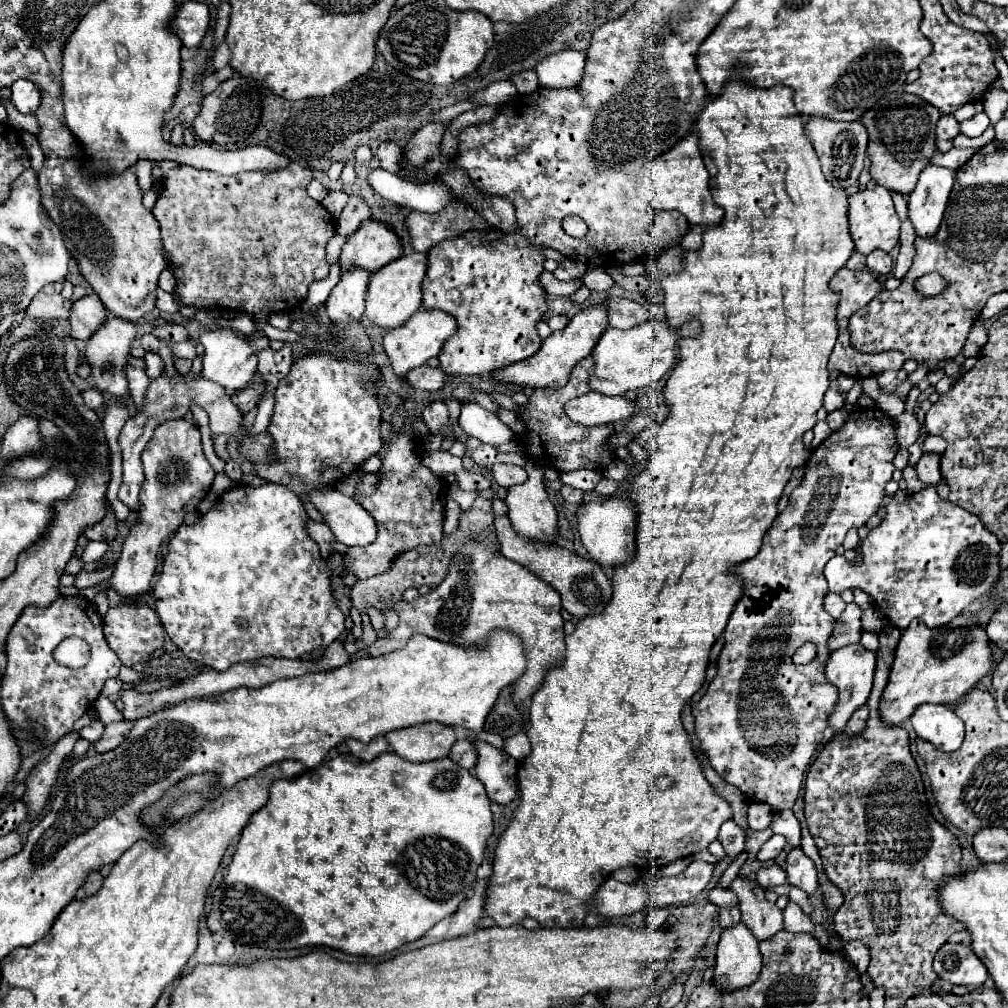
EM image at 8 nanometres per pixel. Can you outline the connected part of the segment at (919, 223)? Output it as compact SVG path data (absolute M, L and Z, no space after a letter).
M927 165L921 171L915 189L909 193L909 219L921 237L937 233L955 175L955 169L939 165Z

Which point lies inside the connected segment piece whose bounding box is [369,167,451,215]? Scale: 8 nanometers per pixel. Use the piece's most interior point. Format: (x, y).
(429, 198)

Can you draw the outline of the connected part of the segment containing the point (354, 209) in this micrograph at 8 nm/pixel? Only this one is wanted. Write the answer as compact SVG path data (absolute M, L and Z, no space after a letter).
M351 195L341 217L337 219L337 233L349 237L351 233L355 233L363 221L367 221L371 217L371 209L367 205L367 201L363 201L363 197Z

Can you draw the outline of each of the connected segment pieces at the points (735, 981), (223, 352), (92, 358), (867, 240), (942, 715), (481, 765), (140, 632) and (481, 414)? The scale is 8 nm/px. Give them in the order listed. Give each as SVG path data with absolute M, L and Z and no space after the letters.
M739 921L725 927L717 945L713 981L725 989L749 985L761 971L759 941L751 929Z
M219 329L219 331L205 331L199 337L201 345L205 347L203 355L203 371L201 377L219 383L227 391L239 391L245 389L247 383L253 379L257 371L257 349L263 349L263 345L269 345L269 339L263 333L253 333L251 343L245 341L243 333L237 333L233 329Z
M109 313L105 325L99 329L99 333L95 333L95 337L91 337L91 343L87 343L85 347L85 357L87 363L91 365L91 379L95 383L95 387L99 391L105 391L111 395L111 399L129 403L131 395L129 395L129 383L125 377L125 365L127 365L127 355L131 351L131 343L135 339L135 325L129 321L123 321L119 317L115 317L113 313Z
M875 185L875 189L865 189L849 195L849 229L855 241L855 249L859 253L867 255L873 249L881 249L889 253L899 241L899 225L901 221L895 213L891 193L885 187Z
M919 705L911 715L911 723L915 733L937 749L955 751L963 743L965 725L947 705Z
M481 739L473 741L473 745L477 749L477 779L485 785L491 801L507 805L517 793L517 761Z
M117 605L107 611L103 617L103 633L109 647L117 653L123 665L133 667L139 661L149 661L155 649L165 645L165 629L161 627L159 617L147 605Z
M463 403L459 415L459 427L487 445L501 445L511 441L511 429L491 411L483 409L477 403Z

